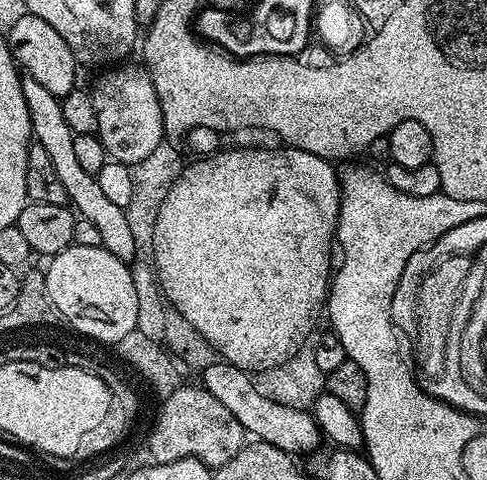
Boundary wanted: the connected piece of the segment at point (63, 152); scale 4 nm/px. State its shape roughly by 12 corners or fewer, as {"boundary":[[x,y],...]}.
{"boundary":[[20,81],[34,141],[67,202],[117,260],[134,263],[127,211],[105,196],[73,149],[61,99]]}

